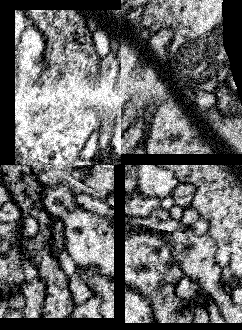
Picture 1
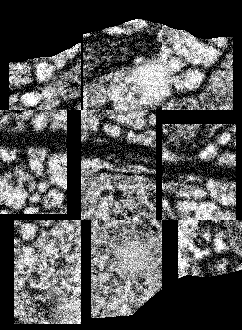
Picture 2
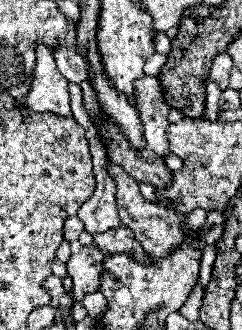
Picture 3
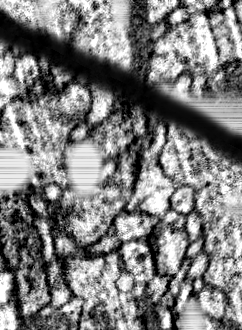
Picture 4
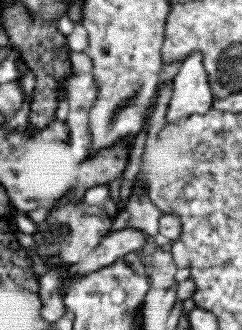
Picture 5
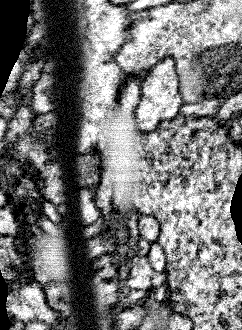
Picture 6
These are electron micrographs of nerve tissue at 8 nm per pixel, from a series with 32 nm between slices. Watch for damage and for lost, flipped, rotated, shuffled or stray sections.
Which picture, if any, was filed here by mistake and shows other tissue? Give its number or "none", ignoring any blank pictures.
none

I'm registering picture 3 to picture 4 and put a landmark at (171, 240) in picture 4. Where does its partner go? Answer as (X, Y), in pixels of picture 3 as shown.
(80, 260)

